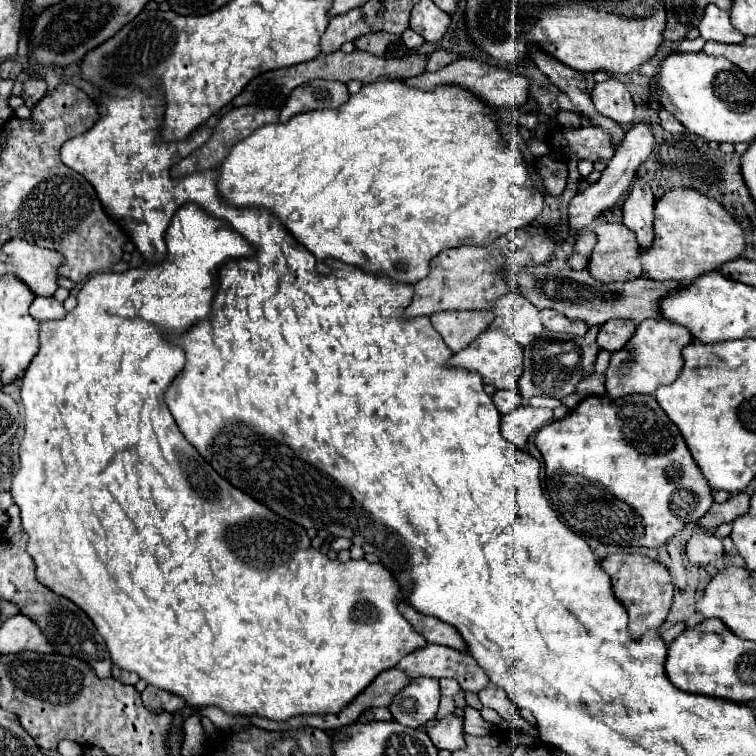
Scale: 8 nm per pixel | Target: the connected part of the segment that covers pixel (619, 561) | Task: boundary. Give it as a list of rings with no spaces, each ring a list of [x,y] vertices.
[[[611,554],[601,562],[601,568],[611,576],[613,592],[629,612],[629,634],[639,640],[647,630],[657,630],[671,608],[673,582],[667,568],[643,554]]]

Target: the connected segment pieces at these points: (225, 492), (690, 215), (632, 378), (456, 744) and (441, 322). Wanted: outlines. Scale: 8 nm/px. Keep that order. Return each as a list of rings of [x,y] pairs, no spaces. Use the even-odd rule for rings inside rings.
[[[185,204],[171,220],[165,236],[167,258],[159,266],[141,266],[123,274],[95,274],[87,280],[77,296],[77,308],[61,320],[41,324],[41,346],[31,360],[21,382],[21,400],[25,406],[25,436],[21,440],[21,468],[13,478],[11,494],[21,508],[23,528],[29,534],[27,552],[37,564],[37,580],[55,594],[75,602],[95,624],[105,638],[113,664],[139,674],[147,684],[183,696],[189,706],[217,706],[231,716],[263,716],[269,720],[287,720],[301,714],[335,714],[345,708],[371,680],[393,666],[405,654],[411,654],[427,640],[417,634],[399,612],[399,604],[407,602],[407,588],[401,586],[389,568],[367,560],[339,562],[327,558],[319,548],[309,544],[303,526],[281,518],[267,506],[259,504],[239,488],[221,478],[205,458],[179,432],[173,414],[169,412],[163,394],[171,380],[185,364],[185,352],[171,342],[165,342],[163,332],[179,334],[211,312],[211,286],[217,278],[217,268],[233,258],[251,256],[251,246],[237,232],[223,232],[223,222],[203,212],[197,204]]]
[[[693,188],[665,192],[655,204],[655,242],[651,250],[641,250],[645,276],[653,280],[689,282],[703,274],[717,272],[725,262],[745,252],[743,228],[717,202]]]
[[[643,320],[635,334],[631,336],[631,340],[623,346],[625,350],[617,350],[611,354],[611,364],[607,368],[607,396],[609,398],[619,398],[619,396],[627,396],[627,394],[655,394],[655,390],[663,384],[671,384],[677,374],[683,368],[683,354],[681,350],[693,342],[691,332],[687,332],[687,328],[681,328],[679,324],[673,324],[671,320]]]
[[[449,714],[443,720],[437,720],[427,726],[427,734],[431,742],[435,744],[437,750],[461,750],[465,748],[465,738],[463,738],[463,718]]]
[[[461,310],[461,312],[437,312],[431,316],[431,324],[443,336],[445,344],[459,352],[471,344],[481,332],[489,328],[495,314],[491,310]]]

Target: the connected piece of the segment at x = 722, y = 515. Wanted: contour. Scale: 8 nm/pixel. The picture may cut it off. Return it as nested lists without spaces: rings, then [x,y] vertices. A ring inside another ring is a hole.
[[[741,492],[741,494],[731,496],[723,504],[713,504],[711,510],[703,516],[703,520],[699,520],[699,526],[705,530],[711,530],[723,522],[733,522],[735,518],[739,518],[747,510],[749,510],[749,496]]]

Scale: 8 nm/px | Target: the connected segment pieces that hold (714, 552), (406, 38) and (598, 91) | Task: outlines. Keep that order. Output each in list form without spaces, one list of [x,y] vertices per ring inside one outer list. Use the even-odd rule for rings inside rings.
[[[699,530],[687,542],[687,558],[697,566],[707,566],[723,556],[723,542],[713,532]]]
[[[407,28],[407,30],[401,34],[401,38],[403,38],[403,42],[405,42],[405,46],[407,46],[409,50],[415,50],[415,48],[419,48],[419,46],[423,44],[423,38],[421,38],[417,32],[413,32],[411,28]]]
[[[615,78],[595,84],[591,100],[599,114],[615,120],[617,124],[631,124],[635,120],[635,102],[625,84]]]

